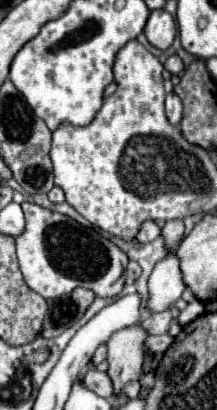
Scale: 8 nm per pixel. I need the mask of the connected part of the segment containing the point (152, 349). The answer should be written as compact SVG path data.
M147 335L147 339L145 339L145 357L151 355L151 353L163 353L171 343L173 343L171 335L161 335L161 337Z

